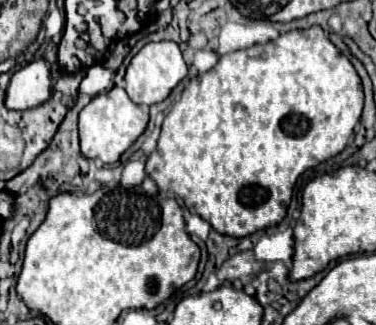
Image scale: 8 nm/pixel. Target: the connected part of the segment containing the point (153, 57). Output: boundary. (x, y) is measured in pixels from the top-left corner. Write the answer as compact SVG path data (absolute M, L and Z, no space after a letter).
M162 40L162 42L148 42L128 64L126 70L126 92L132 102L136 104L158 104L176 88L176 84L186 76L186 62L176 42Z

